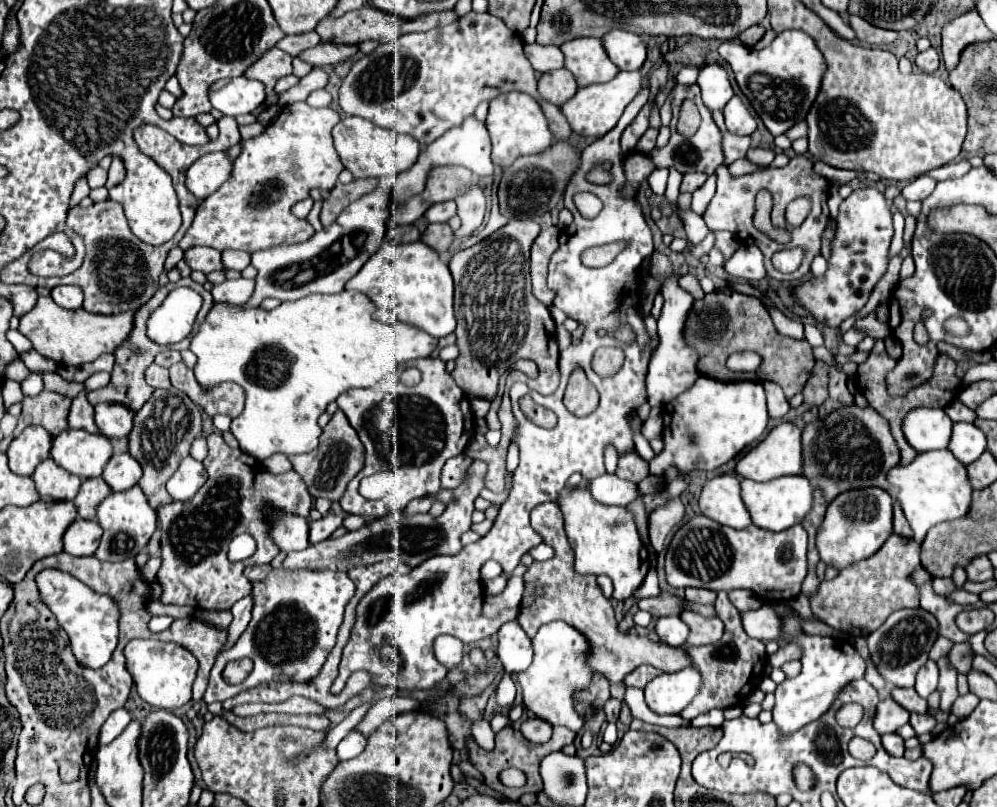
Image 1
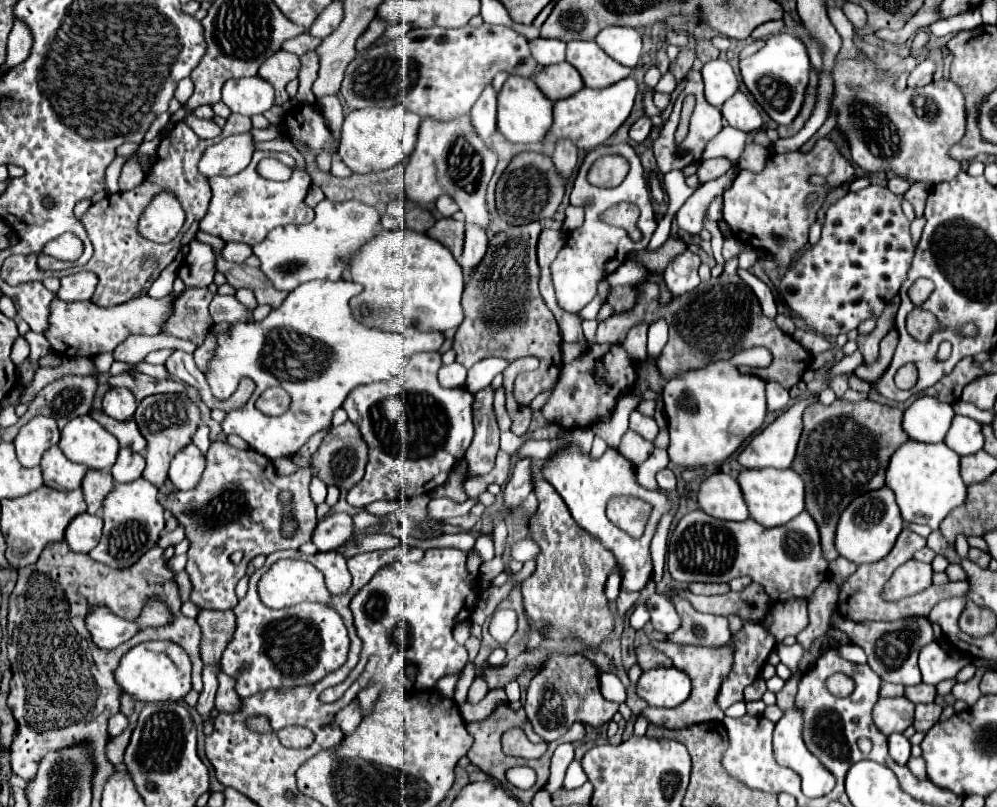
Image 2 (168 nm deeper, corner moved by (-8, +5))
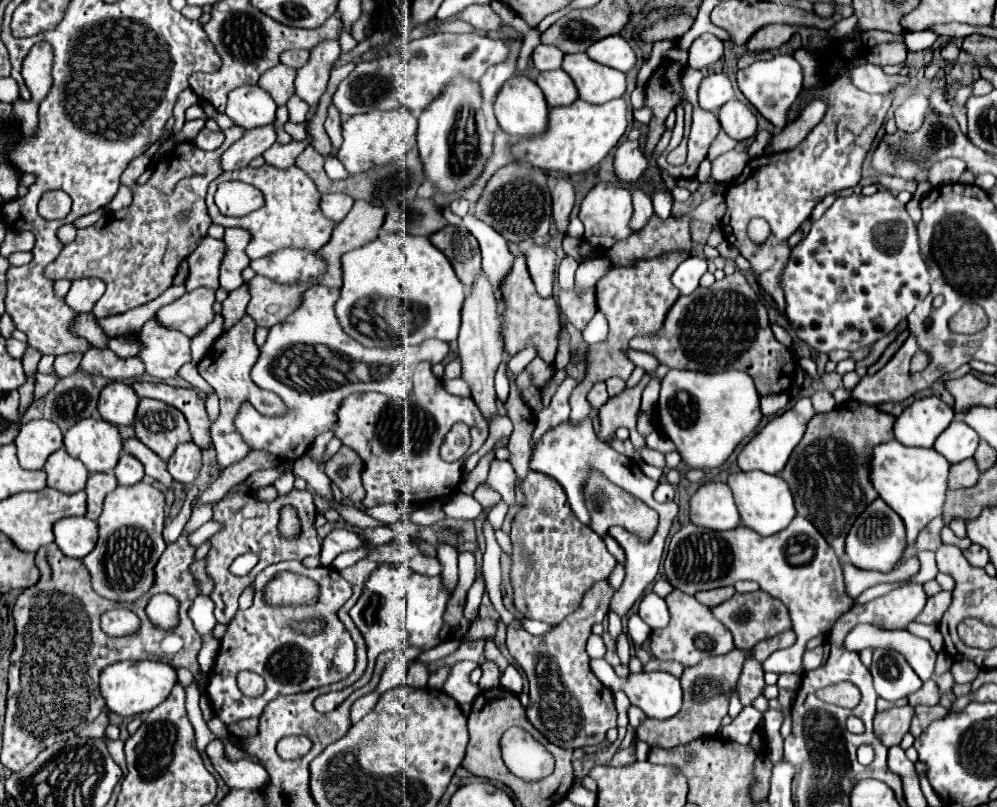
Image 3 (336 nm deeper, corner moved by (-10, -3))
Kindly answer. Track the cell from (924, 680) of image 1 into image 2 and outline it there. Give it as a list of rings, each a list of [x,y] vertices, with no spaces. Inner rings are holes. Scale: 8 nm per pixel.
[[[934,641],[922,649],[918,665],[922,671],[922,681],[928,685],[938,685],[940,681],[954,679],[956,673],[966,664],[971,662],[970,657],[961,654],[950,655],[940,649],[940,645]]]

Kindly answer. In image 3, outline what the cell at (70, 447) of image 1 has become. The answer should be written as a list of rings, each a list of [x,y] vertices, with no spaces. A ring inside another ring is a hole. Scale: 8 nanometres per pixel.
[[[84,419],[64,435],[66,451],[80,459],[90,473],[108,473],[116,467],[122,453],[118,427],[104,419]]]

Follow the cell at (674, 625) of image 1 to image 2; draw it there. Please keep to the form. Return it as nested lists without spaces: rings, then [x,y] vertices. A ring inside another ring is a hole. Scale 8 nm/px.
[[[654,593],[654,595],[646,601],[646,605],[648,605],[648,609],[650,609],[650,617],[652,617],[650,621],[652,621],[652,625],[654,625],[656,631],[660,631],[660,633],[664,633],[664,635],[672,635],[674,631],[680,629],[682,619],[680,619],[680,615],[678,615],[678,611],[674,609],[674,605],[672,605],[670,599],[666,599],[666,597]]]

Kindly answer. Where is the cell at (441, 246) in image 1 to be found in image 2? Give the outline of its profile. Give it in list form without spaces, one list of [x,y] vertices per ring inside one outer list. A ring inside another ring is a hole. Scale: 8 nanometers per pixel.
[[[438,219],[432,229],[426,231],[432,239],[440,241],[446,245],[452,255],[458,259],[462,253],[462,243],[464,243],[464,223],[454,221],[454,219]]]

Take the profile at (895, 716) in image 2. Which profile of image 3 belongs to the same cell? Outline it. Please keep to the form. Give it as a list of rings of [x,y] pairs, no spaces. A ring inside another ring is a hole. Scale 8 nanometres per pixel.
[[[910,705],[904,707],[894,707],[882,713],[876,713],[874,717],[874,735],[886,745],[894,747],[900,745],[902,737],[910,729],[910,719],[912,719],[914,709]]]

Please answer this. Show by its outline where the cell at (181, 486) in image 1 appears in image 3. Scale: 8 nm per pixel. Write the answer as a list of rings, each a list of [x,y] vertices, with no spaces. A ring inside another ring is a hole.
[[[192,441],[178,445],[168,461],[170,475],[174,477],[174,481],[180,483],[192,483],[198,477],[200,467],[202,467],[202,451]]]

